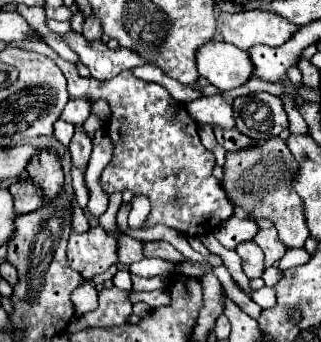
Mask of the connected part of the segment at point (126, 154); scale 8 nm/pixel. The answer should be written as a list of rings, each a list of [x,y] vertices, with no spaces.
[[[23,40],[19,48],[49,56],[63,70],[71,98],[89,96],[93,100],[105,98],[109,102],[111,117],[106,133],[113,140],[115,148],[111,162],[99,176],[99,184],[107,196],[125,190],[131,190],[133,196],[147,196],[151,202],[151,212],[143,224],[145,228],[163,224],[189,236],[203,236],[233,214],[227,194],[213,176],[215,156],[201,144],[197,122],[187,114],[185,104],[177,104],[177,100],[173,100],[165,88],[137,78],[131,70],[125,70],[111,80],[95,80],[93,76],[81,78],[77,66],[63,60],[45,42]]]

